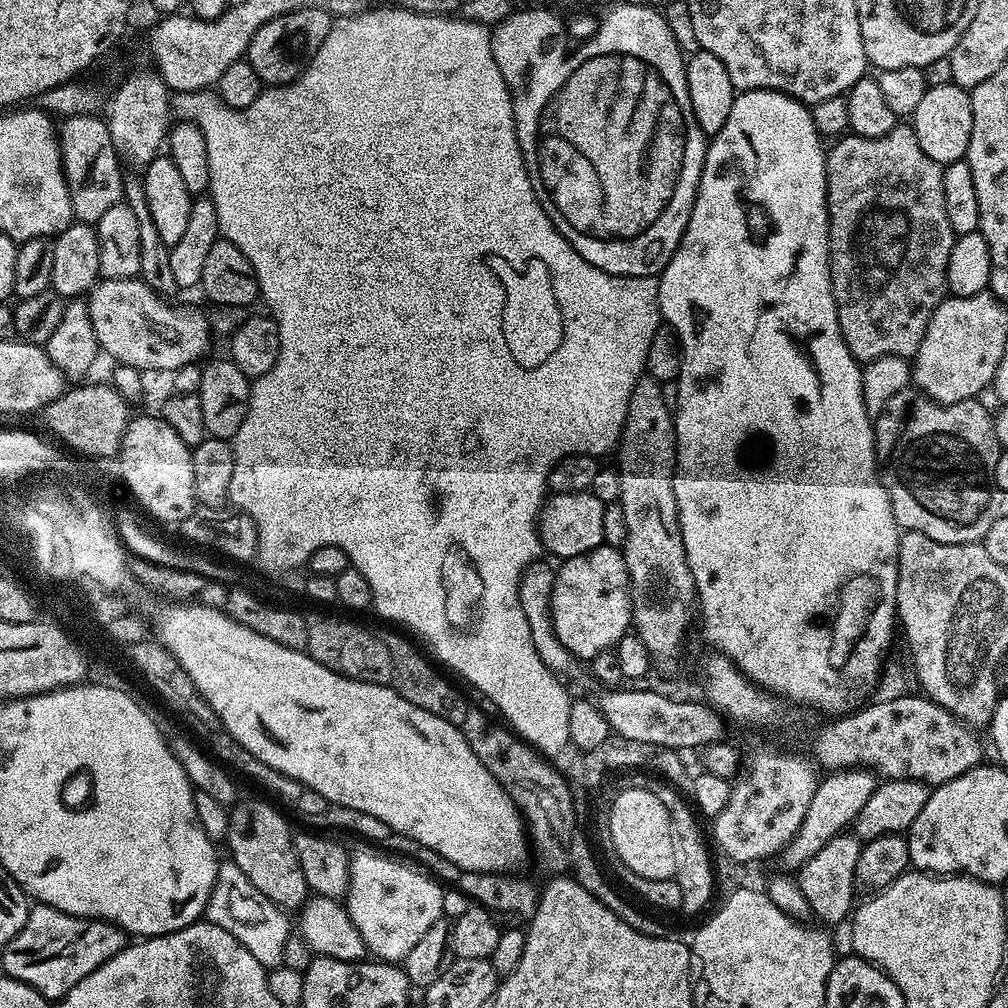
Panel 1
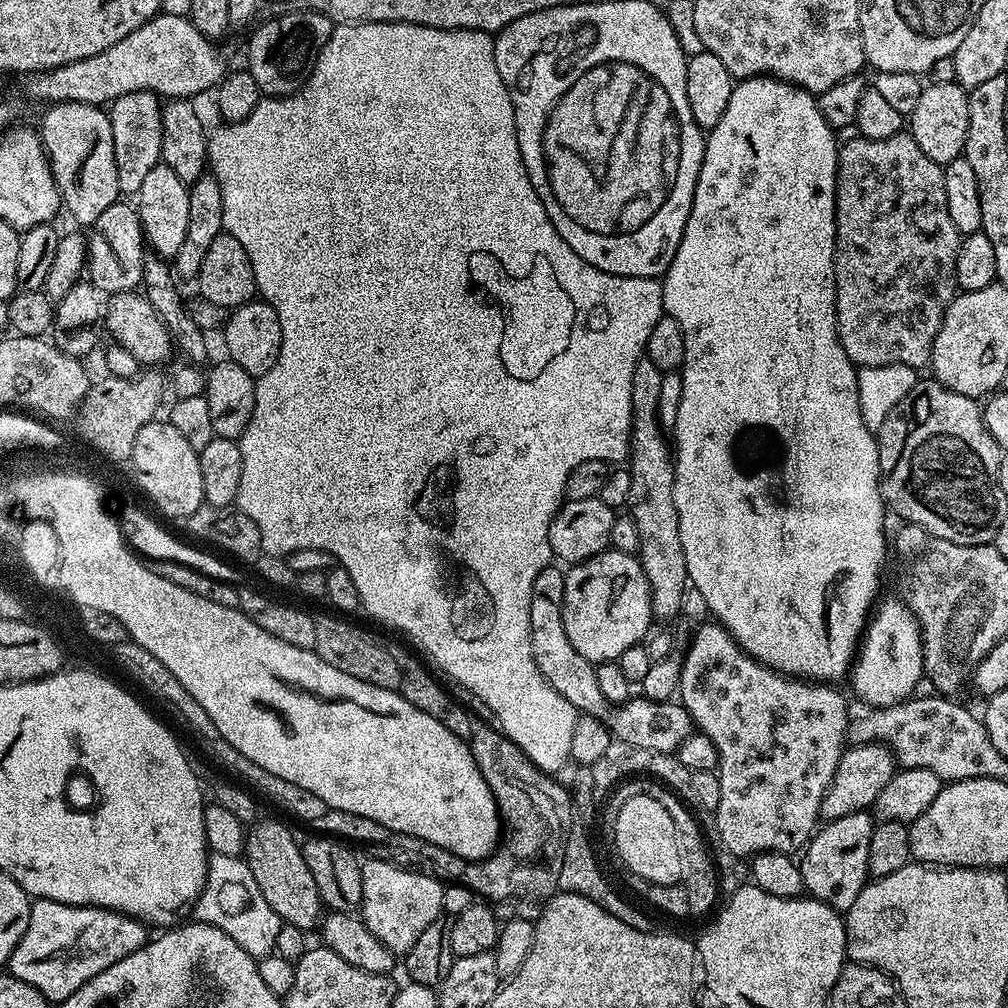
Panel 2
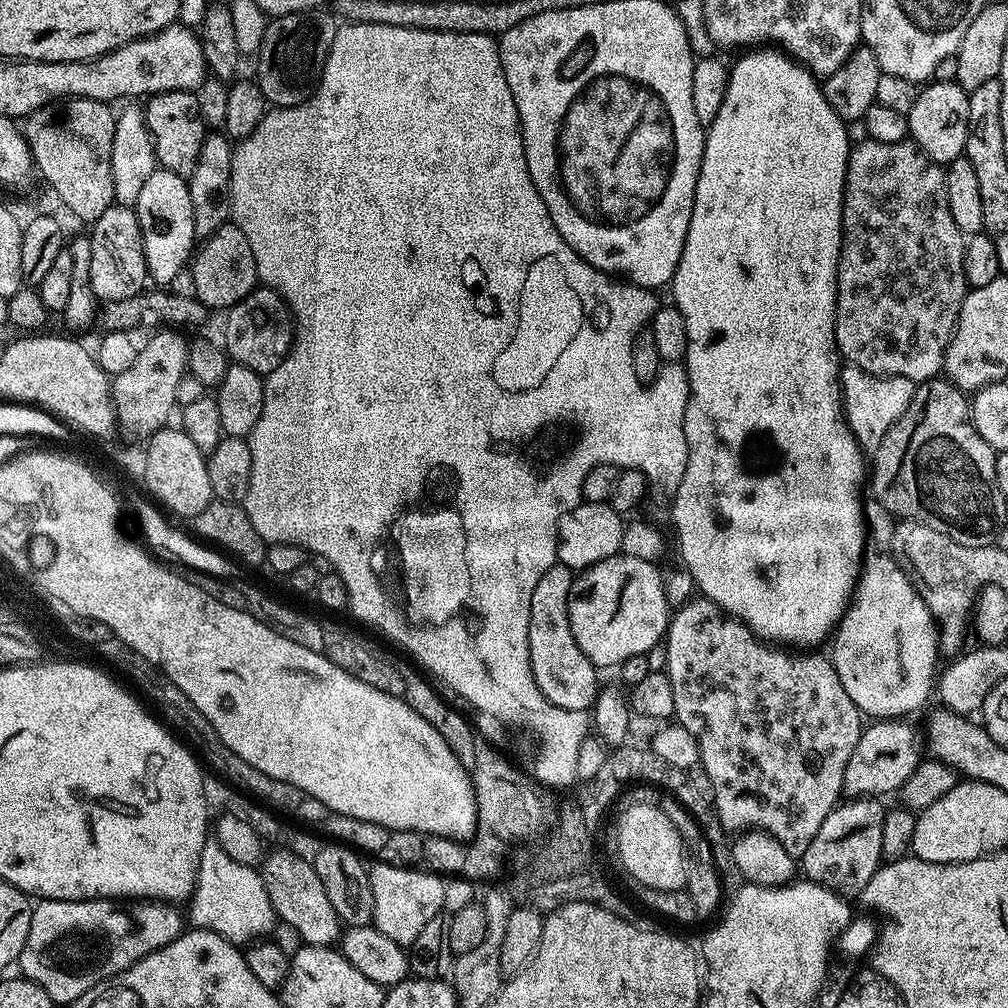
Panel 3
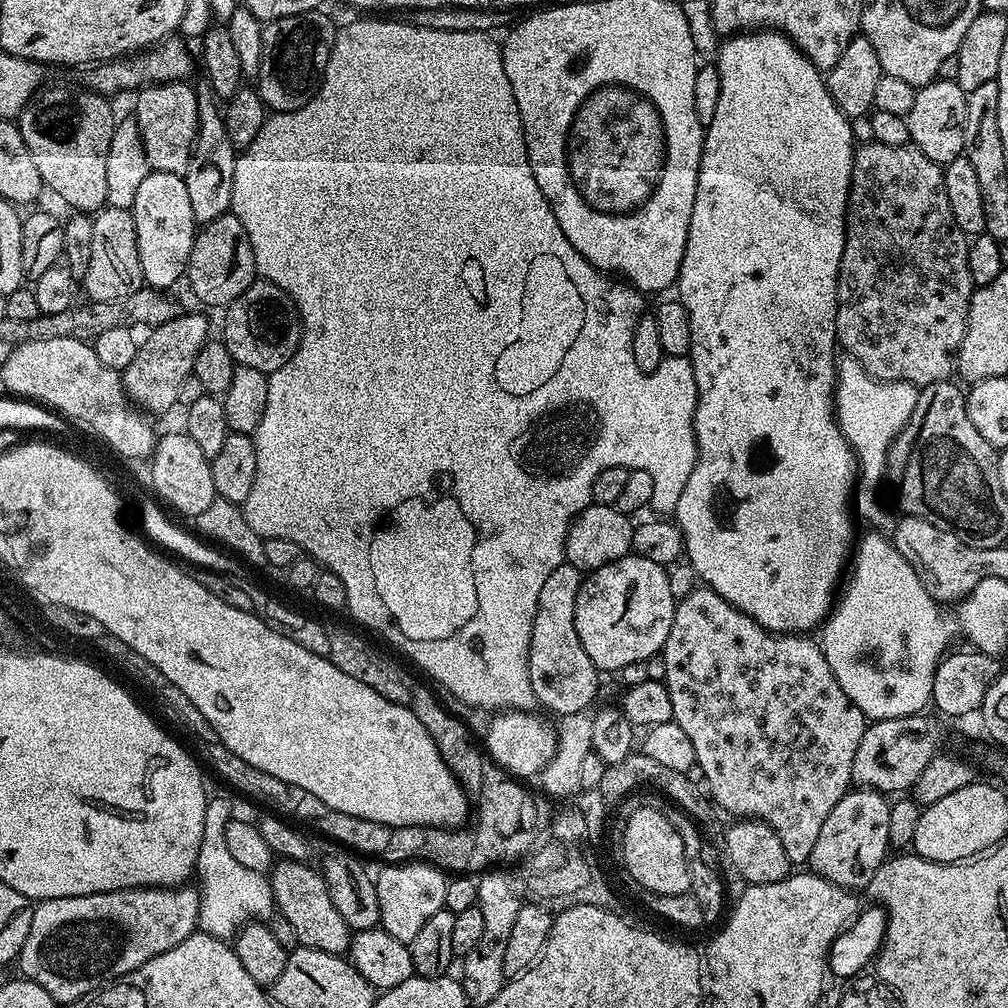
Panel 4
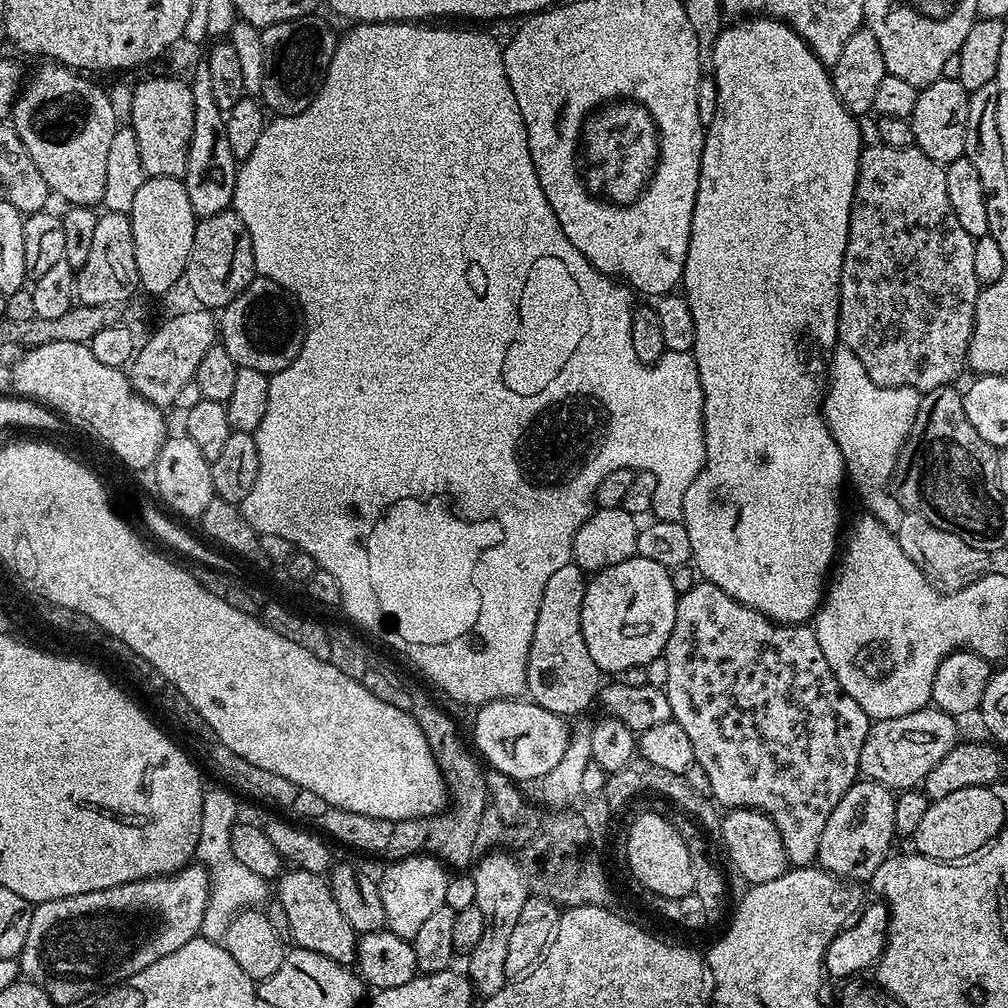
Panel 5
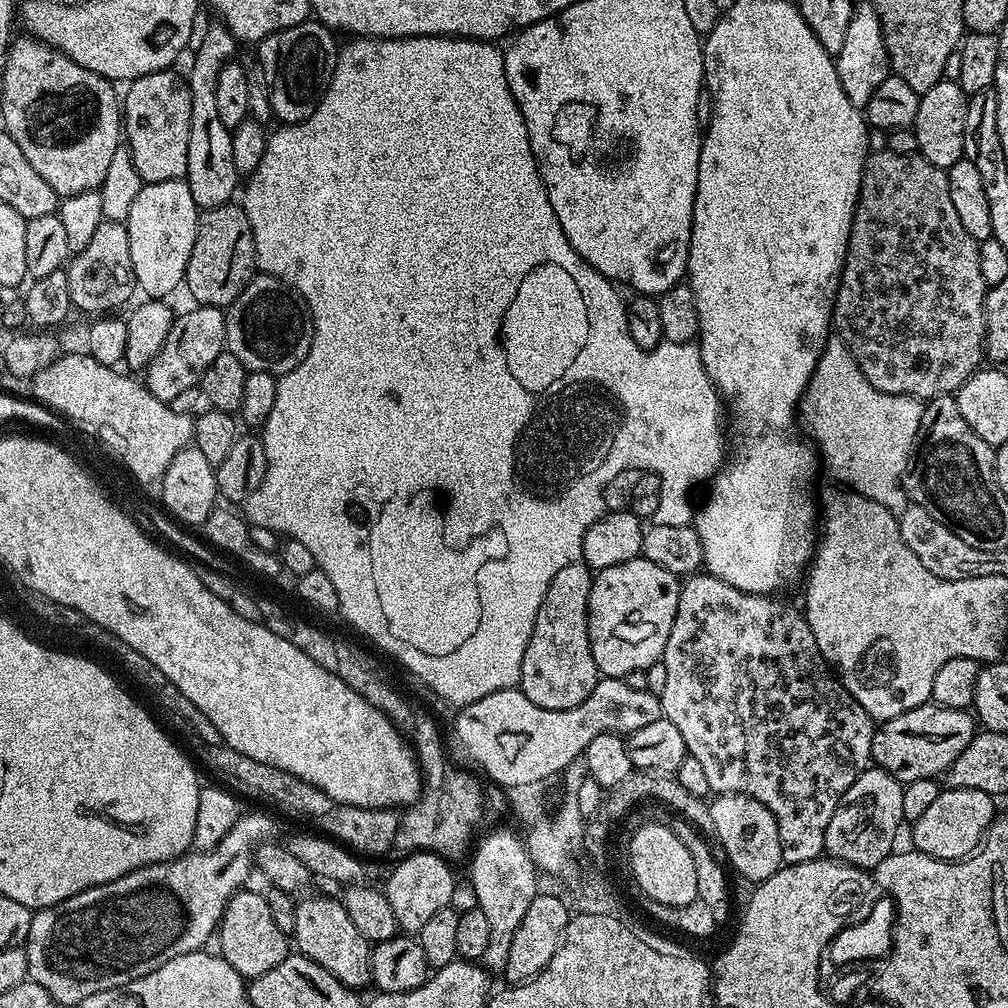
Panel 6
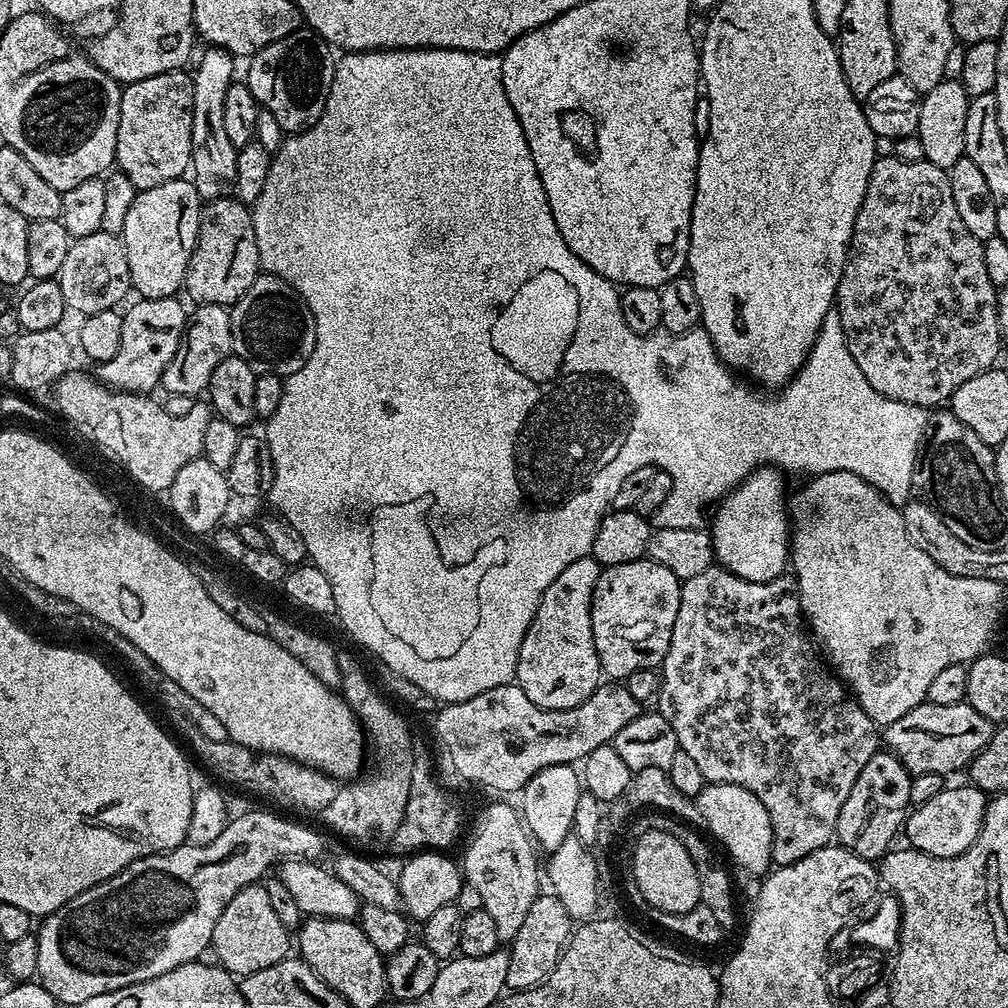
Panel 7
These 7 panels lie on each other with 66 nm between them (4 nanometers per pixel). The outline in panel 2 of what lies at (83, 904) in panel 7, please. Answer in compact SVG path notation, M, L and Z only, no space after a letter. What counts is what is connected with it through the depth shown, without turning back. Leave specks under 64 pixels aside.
M32 900L30 922L22 942L14 946L14 954L6 968L11 975L34 986L49 1002L70 998L74 990L86 986L90 978L102 974L114 962L122 962L134 950L148 943L149 929L143 920L109 908L75 908L53 900Z

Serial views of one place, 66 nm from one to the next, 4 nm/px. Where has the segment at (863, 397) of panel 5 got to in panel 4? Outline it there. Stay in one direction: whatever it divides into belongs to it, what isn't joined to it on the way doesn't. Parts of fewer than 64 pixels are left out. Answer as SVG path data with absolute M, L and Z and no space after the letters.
M844 358L839 361L838 364L838 375L836 378L836 390L834 393L834 411L836 413L836 419L840 421L840 429L842 430L842 434L846 439L848 439L848 444L852 447L853 453L858 457L858 483L854 488L854 500L855 503L860 503L862 507L864 507L864 520L869 525L867 526L871 531L878 533L880 536L891 537L894 534L894 530L896 529L896 521L897 517L895 515L892 516L892 512L887 508L886 505L880 504L880 480L882 484L882 479L886 474L886 463L888 460L888 447L892 445L893 438L904 429L904 423L908 421L910 418L910 414L914 410L914 406L918 402L918 398L920 397L920 393L918 391L917 385L911 384L910 382L906 382L905 380L875 380L869 372L865 368L861 366L858 361L851 358Z

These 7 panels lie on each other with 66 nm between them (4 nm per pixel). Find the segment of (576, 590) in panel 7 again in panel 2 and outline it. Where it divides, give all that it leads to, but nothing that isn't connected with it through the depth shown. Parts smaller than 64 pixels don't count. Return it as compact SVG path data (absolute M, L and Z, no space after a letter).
M549 566L538 574L530 598L530 626L532 627L532 653L534 662L554 690L576 708L577 713L597 716L612 732L613 737L630 746L642 746L642 750L675 753L686 737L693 735L694 725L690 714L679 702L665 702L647 698L629 698L619 706L613 706L602 694L594 665L566 638L566 626L562 622L564 605L564 572Z

